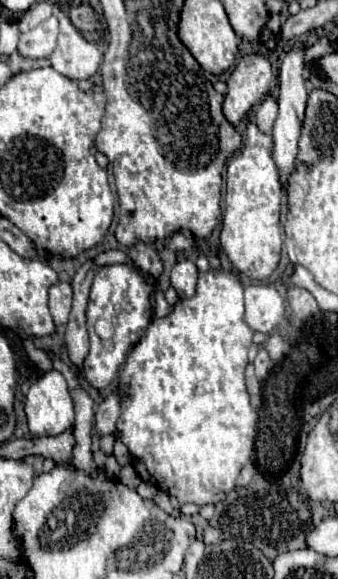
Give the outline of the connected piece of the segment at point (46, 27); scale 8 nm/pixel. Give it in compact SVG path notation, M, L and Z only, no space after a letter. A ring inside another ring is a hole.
M55 16L43 20L33 30L21 34L19 40L19 52L25 58L49 58L53 54L53 48L57 46L57 34L59 34L59 22Z

